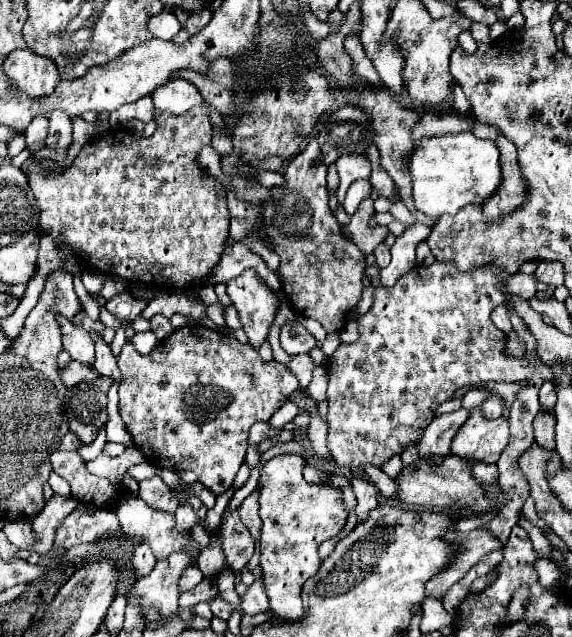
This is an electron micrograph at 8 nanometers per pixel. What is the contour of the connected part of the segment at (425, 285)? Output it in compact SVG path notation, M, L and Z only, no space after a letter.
M435 261L431 265L417 265L414 269L407 272L391 289L389 287L381 287L379 285L379 269L376 269L377 265L370 266L370 272L367 273L367 277L370 281L373 281L377 285L375 289L375 299L373 299L373 307L357 319L359 323L359 333L361 337L351 343L351 345L339 345L337 351L333 353L331 361L327 363L327 375L329 375L329 389L327 389L327 399L329 399L329 433L327 433L327 447L329 447L329 453L333 457L333 461L339 465L339 467L349 467L349 469L357 469L361 467L363 463L371 463L371 465L377 465L381 467L381 463L385 463L391 455L395 453L401 453L407 445L411 443L417 443L417 439L421 439L421 431L423 427L427 427L433 419L433 409L451 399L453 391L463 387L465 383L471 383L471 381L499 381L499 383L519 383L519 381L525 381L529 379L531 375L539 375L543 381L549 381L549 367L545 367L543 363L539 363L537 367L527 367L525 361L521 359L509 359L505 357L503 349L505 349L505 333L499 331L493 321L491 321L491 311L505 303L505 295L501 291L501 287L507 287L509 283L509 277L511 273L507 273L501 265L497 263L487 263L483 267L477 267L477 269L471 269L471 271L459 271L455 263L441 263L441 261Z

